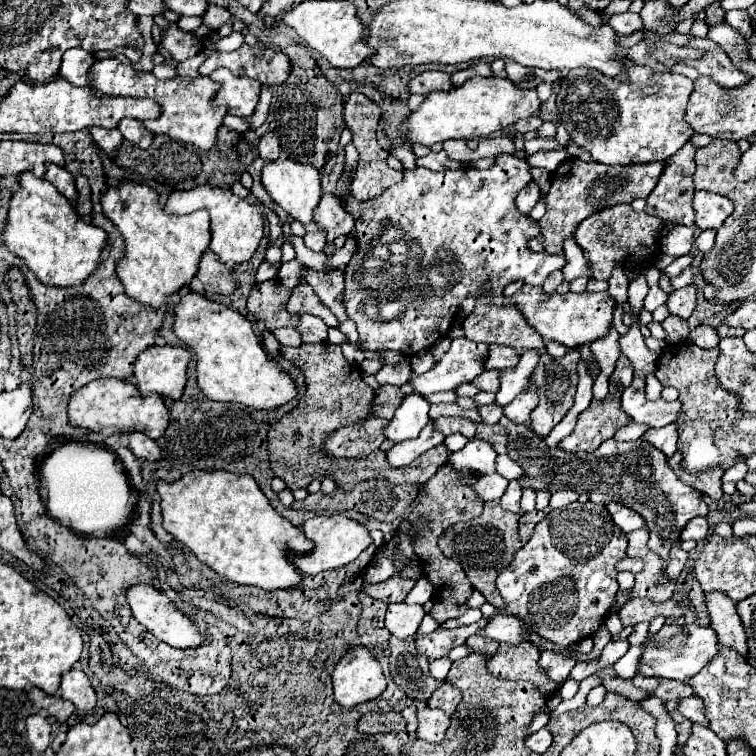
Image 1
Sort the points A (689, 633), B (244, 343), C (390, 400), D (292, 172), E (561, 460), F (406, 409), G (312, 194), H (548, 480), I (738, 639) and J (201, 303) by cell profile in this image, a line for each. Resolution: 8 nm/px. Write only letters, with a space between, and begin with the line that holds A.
A
B J
C
D G
E H
F
I

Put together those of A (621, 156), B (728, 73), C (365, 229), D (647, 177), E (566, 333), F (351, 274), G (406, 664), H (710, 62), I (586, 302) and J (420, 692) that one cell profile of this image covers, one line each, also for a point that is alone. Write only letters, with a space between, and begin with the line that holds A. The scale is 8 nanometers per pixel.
A
B H
C F
D
E I
G J

